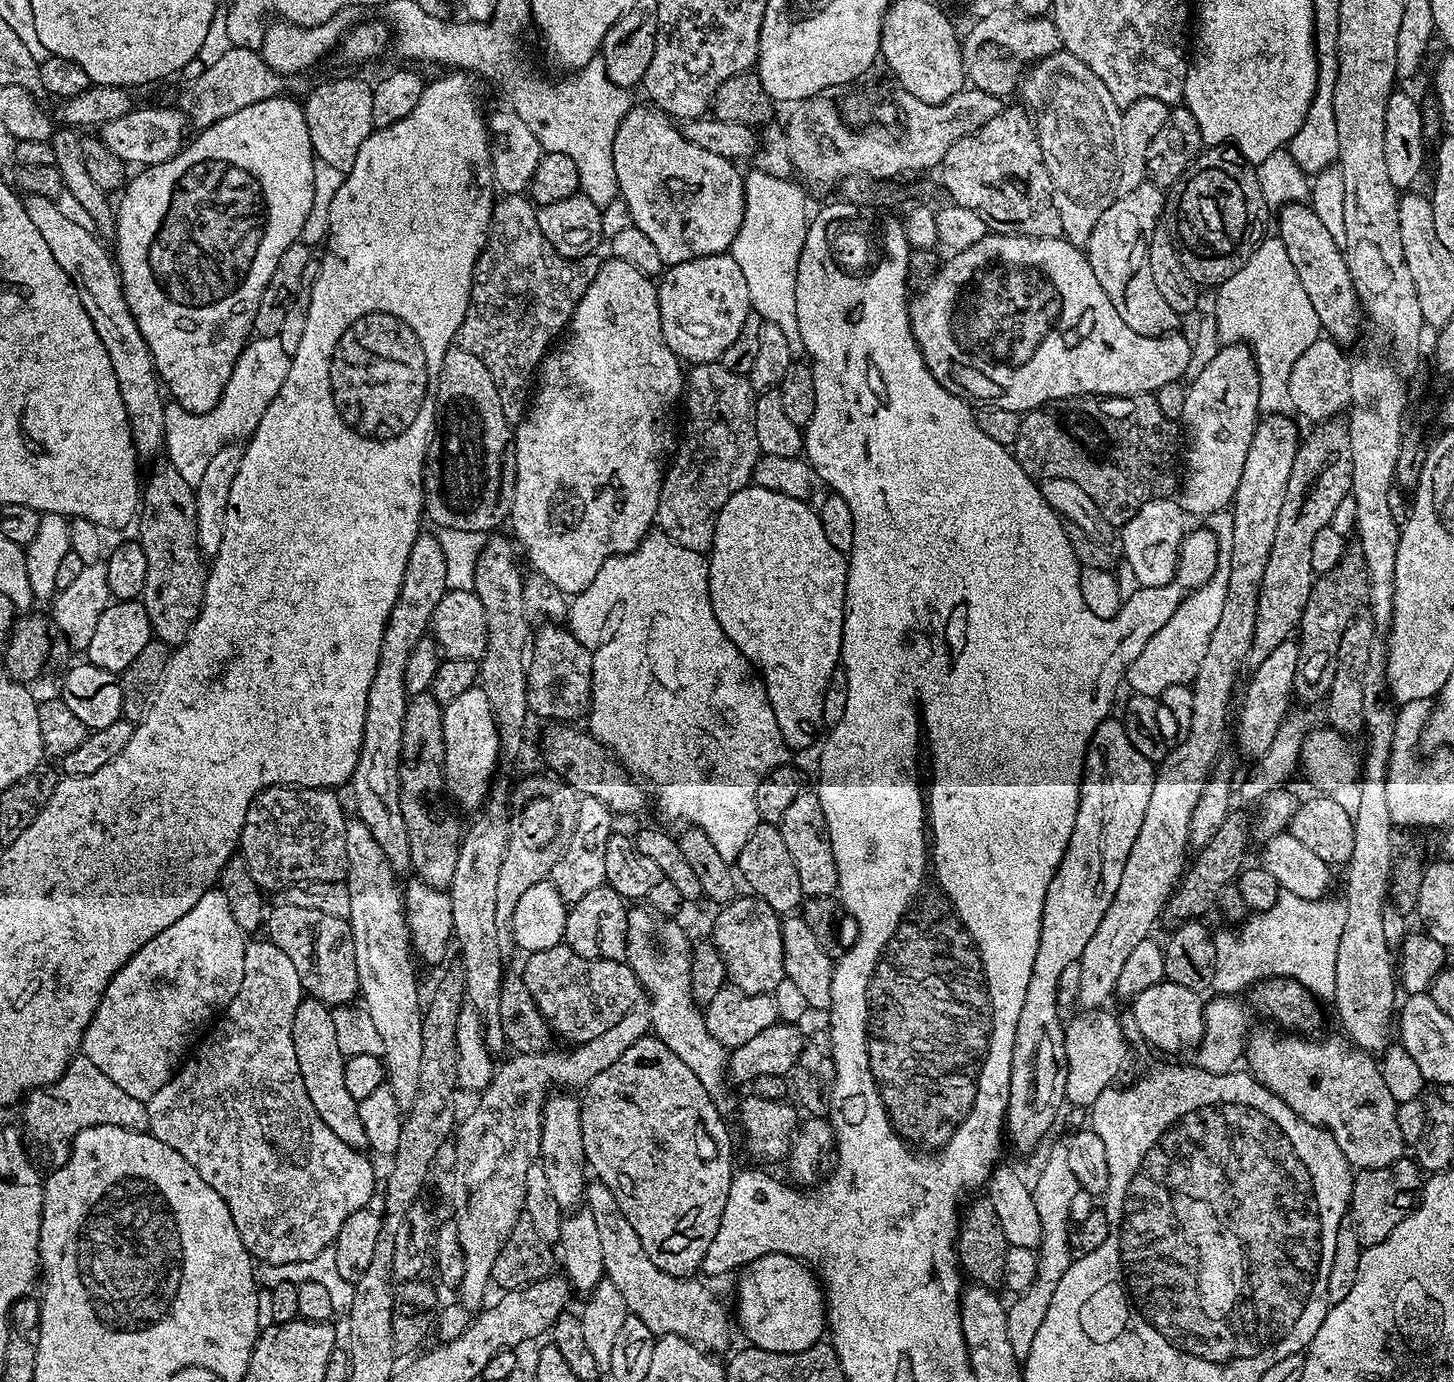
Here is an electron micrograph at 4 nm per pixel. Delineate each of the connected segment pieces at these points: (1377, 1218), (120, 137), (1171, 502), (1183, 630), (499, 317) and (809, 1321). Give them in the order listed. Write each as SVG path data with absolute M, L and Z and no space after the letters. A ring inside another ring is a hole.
M1401 1158L1380 1169L1359 1169L1352 1177L1350 1227L1361 1249L1380 1244L1416 1207L1422 1191L1422 1169L1415 1159Z
M176 106L173 112L168 108L139 108L103 125L104 144L108 147L105 149L125 165L151 166L177 156L186 147L186 141L189 139L189 113L180 106Z
M1175 499L1151 500L1141 506L1118 532L1119 547L1124 547L1124 560L1141 588L1161 588L1172 583L1182 564L1182 549L1186 539L1186 514Z
M1217 555L1214 563L1216 569L1213 570L1212 577L1197 592L1189 591L1180 600L1164 625L1153 633L1138 656L1129 663L1126 684L1129 684L1132 692L1159 698L1163 692L1170 690L1170 686L1191 685L1198 674L1199 663L1206 654L1207 644L1214 634L1227 596L1227 555Z
M524 194L501 195L501 200L491 205L492 218L484 238L484 248L472 271L468 309L455 338L459 348L474 354L474 358L478 358L486 370L490 370L490 378L494 378L494 386L502 402L502 414L506 414L506 422L513 426L523 420L528 410L530 389L540 361L544 359L553 341L567 329L572 311L586 287L585 281L580 281L580 268L576 265L579 263L560 254L546 238L546 234L542 234L531 199L527 195L520 195Z
M767 1252L747 1261L739 1272L736 1316L751 1347L767 1352L801 1352L821 1343L826 1332L822 1292L813 1273L801 1261L781 1252Z

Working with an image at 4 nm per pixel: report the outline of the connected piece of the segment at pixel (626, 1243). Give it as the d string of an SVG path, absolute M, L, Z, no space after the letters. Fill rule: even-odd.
M599 1182L589 1183L586 1188L587 1200L587 1211L591 1212L598 1226L598 1238L602 1242L605 1273L610 1274L622 1290L629 1313L642 1318L653 1334L680 1336L708 1354L726 1351L728 1316L719 1298L706 1285L699 1284L699 1279L671 1276L658 1270L658 1266L646 1258L646 1250L642 1250L642 1242L638 1242L634 1226L626 1222L614 1194L610 1194L607 1186Z

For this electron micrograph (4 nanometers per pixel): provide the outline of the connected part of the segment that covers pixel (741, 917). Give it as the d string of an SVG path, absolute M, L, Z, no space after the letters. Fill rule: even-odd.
M752 894L747 895L741 895L717 911L711 939L722 958L731 987L751 996L762 996L766 989L775 990L786 978L784 951L780 941L781 917L764 900ZM760 940L768 941L763 944Z

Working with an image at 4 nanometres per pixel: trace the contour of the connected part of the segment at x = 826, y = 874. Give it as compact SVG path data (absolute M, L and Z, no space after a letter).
M815 791L800 792L798 798L794 798L794 803L787 808L778 827L782 838L786 838L790 858L794 858L805 897L833 895L838 889L838 866L834 866L834 850L826 830L826 814L822 814L822 802L818 802Z

